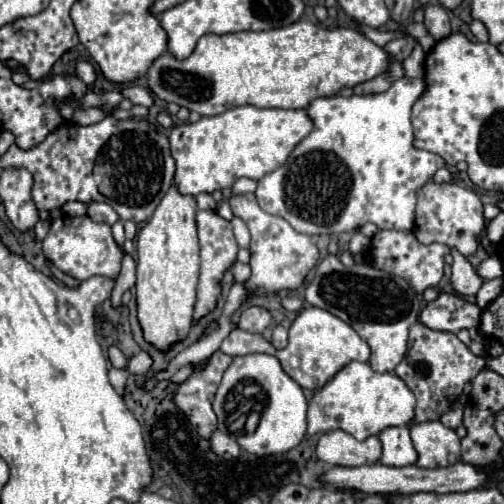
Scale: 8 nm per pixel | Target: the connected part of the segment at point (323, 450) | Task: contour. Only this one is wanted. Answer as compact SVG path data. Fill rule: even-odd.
M331 430L317 442L317 458L331 466L363 466L375 464L381 458L381 440L369 436L359 442L343 430Z

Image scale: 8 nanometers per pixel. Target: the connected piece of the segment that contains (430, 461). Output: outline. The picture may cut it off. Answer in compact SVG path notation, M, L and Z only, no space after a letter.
M439 420L413 424L411 438L419 454L419 468L441 468L461 460L461 440L457 432Z

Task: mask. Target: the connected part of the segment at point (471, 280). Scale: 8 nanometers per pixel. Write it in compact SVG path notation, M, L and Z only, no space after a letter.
M455 248L451 250L451 256L453 256L453 272L451 272L453 290L463 298L473 298L479 292L483 280L477 276L475 268L467 262L467 258L461 256Z

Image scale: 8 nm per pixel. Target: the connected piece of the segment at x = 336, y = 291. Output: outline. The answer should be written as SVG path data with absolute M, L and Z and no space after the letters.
M327 254L307 284L305 300L347 322L369 344L369 364L375 372L393 372L405 358L409 328L419 318L419 296L403 278L377 270L371 264L353 264L347 268L337 256Z

